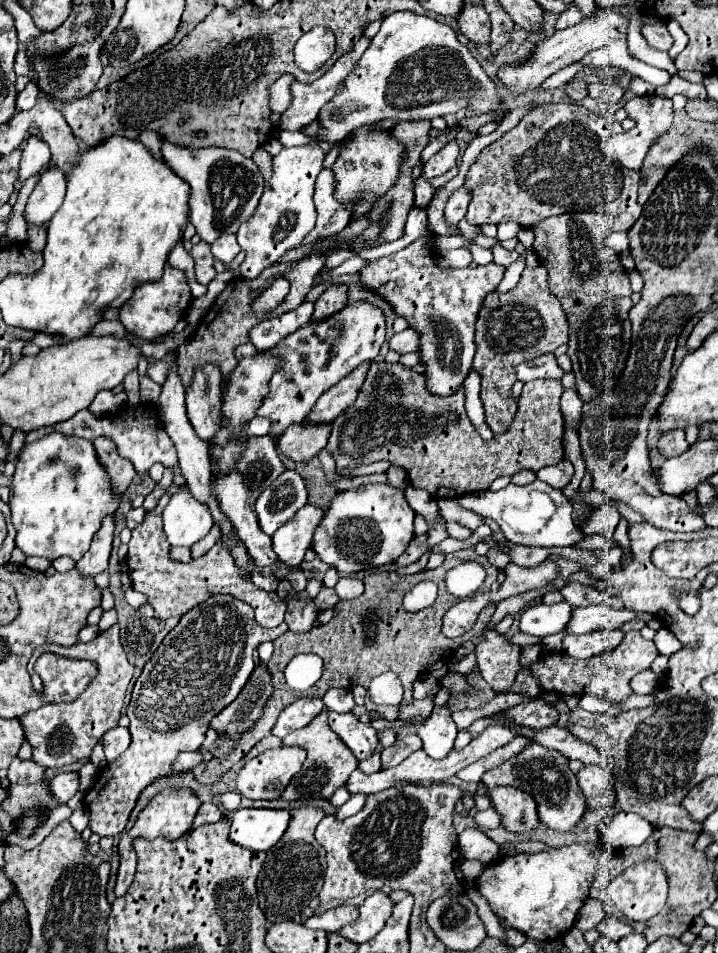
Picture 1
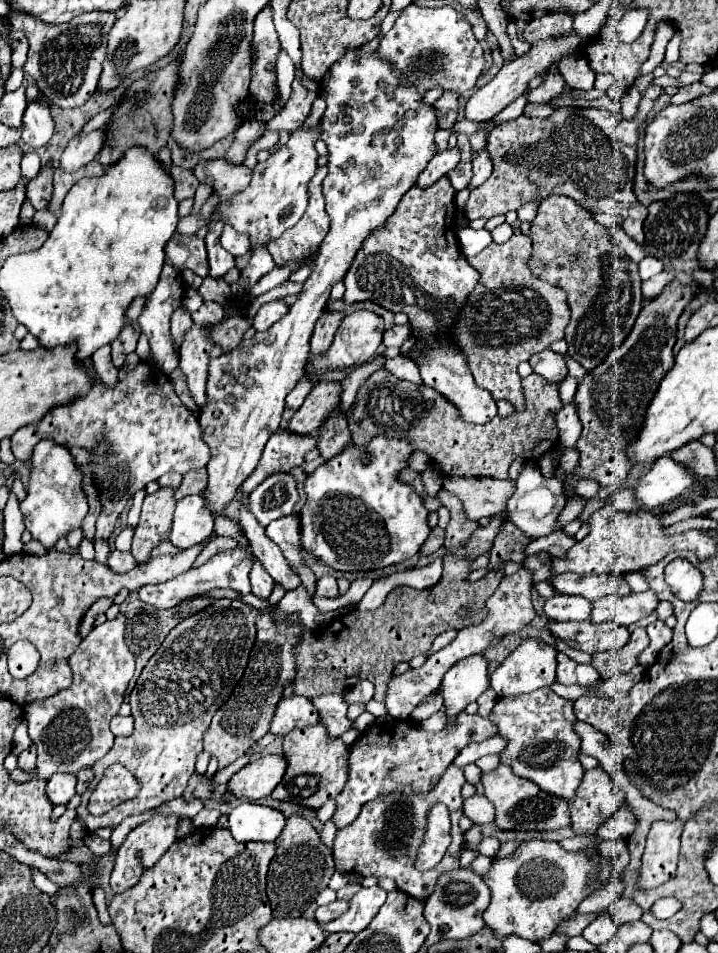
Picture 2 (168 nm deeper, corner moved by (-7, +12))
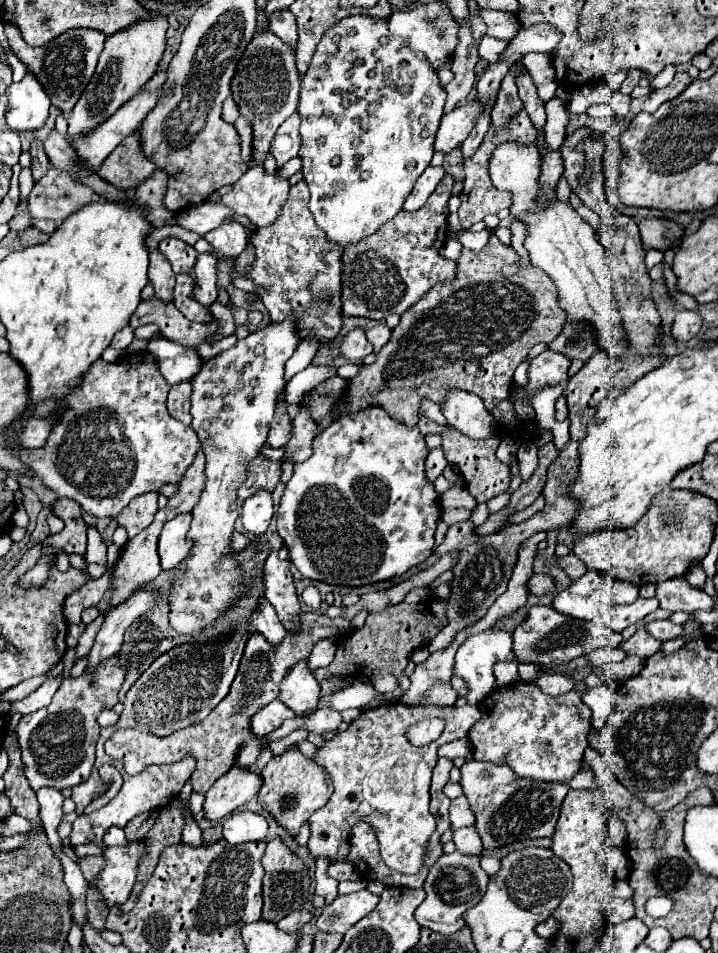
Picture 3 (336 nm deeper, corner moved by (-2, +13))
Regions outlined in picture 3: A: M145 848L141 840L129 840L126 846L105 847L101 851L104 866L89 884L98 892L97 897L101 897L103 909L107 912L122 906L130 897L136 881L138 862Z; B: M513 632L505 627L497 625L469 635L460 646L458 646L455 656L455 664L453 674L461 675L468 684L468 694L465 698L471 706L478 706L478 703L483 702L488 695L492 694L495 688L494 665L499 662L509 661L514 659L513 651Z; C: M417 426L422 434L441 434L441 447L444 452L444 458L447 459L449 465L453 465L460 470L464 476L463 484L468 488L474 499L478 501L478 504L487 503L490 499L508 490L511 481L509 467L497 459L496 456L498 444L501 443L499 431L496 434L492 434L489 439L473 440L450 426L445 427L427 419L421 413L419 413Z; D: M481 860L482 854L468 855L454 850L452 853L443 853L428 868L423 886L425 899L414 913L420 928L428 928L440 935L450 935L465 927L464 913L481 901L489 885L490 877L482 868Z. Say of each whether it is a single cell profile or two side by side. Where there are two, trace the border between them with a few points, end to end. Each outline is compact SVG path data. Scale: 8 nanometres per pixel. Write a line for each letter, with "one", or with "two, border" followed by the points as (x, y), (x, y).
A: one
B: one
C: one
D: one

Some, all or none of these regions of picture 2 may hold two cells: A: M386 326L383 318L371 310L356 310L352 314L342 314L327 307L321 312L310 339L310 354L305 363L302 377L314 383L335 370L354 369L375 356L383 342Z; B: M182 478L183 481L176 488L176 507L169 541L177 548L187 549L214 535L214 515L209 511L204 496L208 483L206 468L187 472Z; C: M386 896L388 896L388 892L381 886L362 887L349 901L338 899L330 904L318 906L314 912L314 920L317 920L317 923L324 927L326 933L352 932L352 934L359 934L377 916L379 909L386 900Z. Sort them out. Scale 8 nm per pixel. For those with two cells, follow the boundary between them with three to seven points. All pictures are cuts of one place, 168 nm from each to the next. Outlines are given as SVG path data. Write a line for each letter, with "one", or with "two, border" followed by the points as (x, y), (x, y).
A: two, border (344, 315), (340, 319), (328, 347), (323, 352), (311, 352)
B: two, border (203, 493), (187, 494), (176, 500)
C: two, border (348, 901), (347, 909), (323, 926)

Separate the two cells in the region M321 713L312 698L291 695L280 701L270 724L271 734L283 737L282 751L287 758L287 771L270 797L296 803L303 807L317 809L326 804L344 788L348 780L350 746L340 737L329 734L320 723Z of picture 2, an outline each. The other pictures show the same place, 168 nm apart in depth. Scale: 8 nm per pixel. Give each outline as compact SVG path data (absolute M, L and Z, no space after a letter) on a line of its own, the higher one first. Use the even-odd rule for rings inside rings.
M291 695L280 701L270 724L271 734L282 737L295 728L305 728L320 723L321 713L312 698Z
M322 723L291 730L283 737L282 744L287 771L270 797L318 811L327 801L336 799L348 780L350 746L340 737L329 734Z

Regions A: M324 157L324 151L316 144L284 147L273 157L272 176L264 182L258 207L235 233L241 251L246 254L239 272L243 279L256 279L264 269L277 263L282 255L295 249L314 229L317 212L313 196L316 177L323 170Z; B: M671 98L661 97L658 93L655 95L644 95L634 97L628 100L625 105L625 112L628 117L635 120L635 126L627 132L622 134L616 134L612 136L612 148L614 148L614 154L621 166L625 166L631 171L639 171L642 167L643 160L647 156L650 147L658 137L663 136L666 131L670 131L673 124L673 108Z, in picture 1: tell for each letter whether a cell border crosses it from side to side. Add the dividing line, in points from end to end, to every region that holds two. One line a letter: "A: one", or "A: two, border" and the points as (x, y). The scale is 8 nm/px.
A: one
B: one

